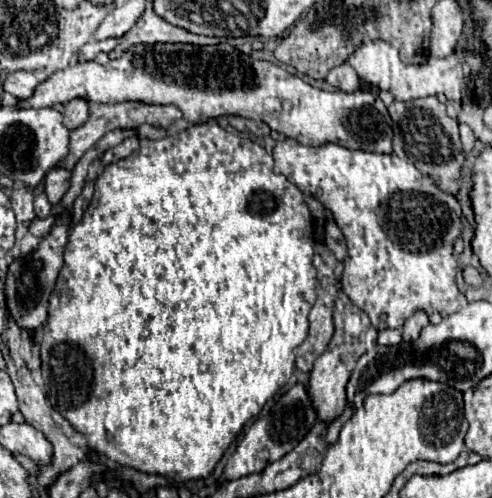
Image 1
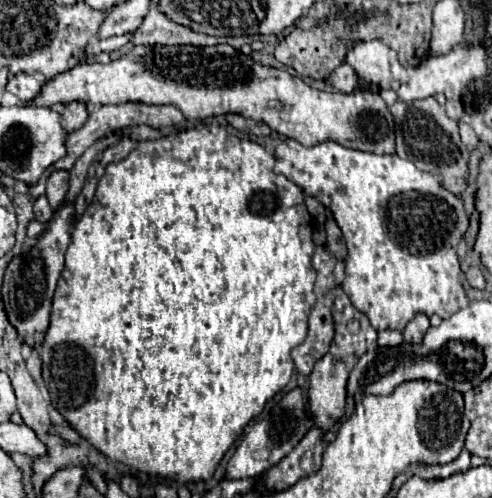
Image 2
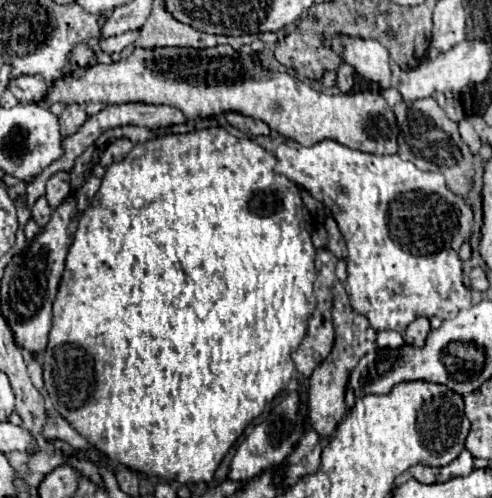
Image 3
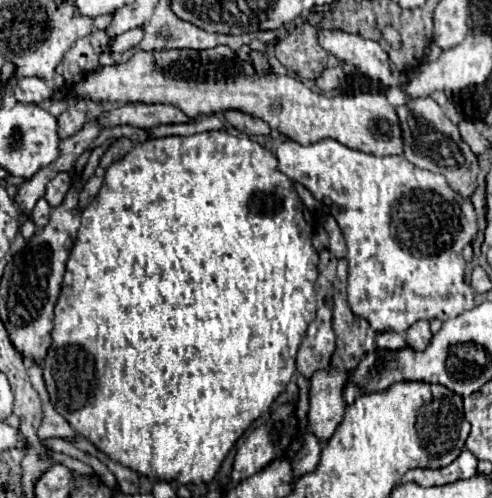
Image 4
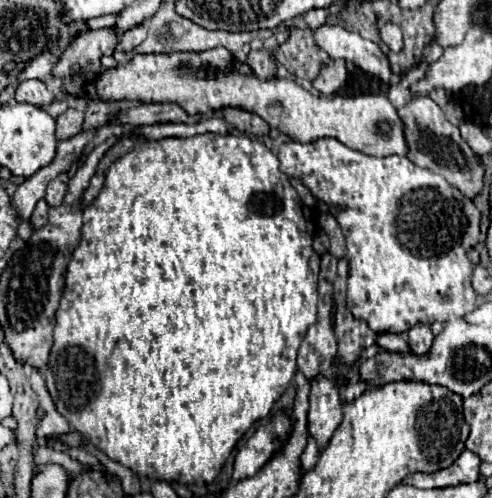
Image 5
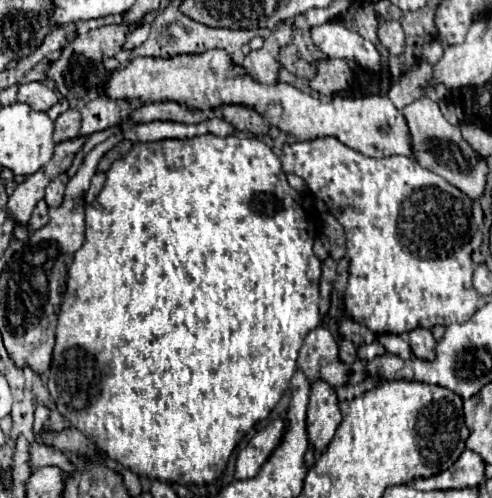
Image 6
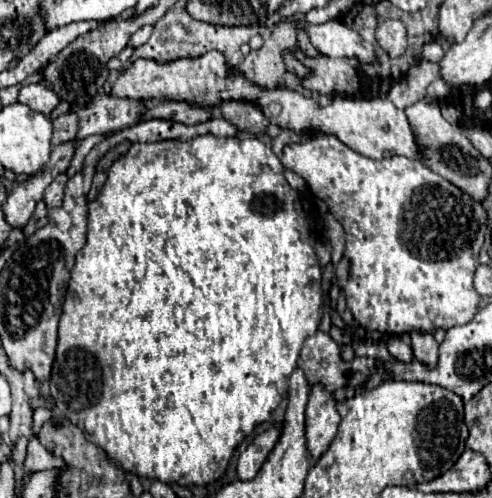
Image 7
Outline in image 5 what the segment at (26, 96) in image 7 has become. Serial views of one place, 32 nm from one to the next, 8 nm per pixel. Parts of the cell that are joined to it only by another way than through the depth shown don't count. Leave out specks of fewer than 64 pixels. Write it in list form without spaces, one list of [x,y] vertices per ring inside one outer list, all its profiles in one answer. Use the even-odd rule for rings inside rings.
[[[22,80],[16,86],[16,100],[42,108],[42,106],[52,104],[56,100],[56,96],[46,88],[46,84],[42,80]]]

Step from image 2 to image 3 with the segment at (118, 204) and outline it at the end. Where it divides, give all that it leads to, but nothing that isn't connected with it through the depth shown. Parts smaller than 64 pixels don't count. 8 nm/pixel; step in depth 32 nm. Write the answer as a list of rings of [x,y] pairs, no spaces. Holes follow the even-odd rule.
[[[210,126],[188,134],[164,134],[136,144],[124,160],[106,168],[96,196],[80,216],[66,254],[66,270],[54,300],[52,328],[48,334],[48,344],[42,352],[42,366],[44,386],[50,394],[52,406],[80,436],[84,436],[110,460],[166,482],[210,482],[218,464],[230,446],[242,436],[244,428],[262,414],[266,404],[282,392],[292,378],[292,352],[306,336],[308,320],[316,308],[316,296],[312,290],[316,280],[316,248],[312,246],[312,226],[304,212],[298,186],[286,176],[276,174],[274,166],[276,158],[254,140],[236,138],[222,126]]]

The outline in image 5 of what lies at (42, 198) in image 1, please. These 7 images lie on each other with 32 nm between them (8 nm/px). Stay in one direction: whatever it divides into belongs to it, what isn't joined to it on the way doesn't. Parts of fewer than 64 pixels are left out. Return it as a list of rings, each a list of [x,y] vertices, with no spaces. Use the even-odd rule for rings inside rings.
[[[40,200],[38,204],[36,204],[36,208],[34,208],[34,212],[32,212],[32,218],[30,218],[30,222],[34,224],[34,228],[42,228],[46,222],[48,222],[48,204],[46,204],[46,200]]]

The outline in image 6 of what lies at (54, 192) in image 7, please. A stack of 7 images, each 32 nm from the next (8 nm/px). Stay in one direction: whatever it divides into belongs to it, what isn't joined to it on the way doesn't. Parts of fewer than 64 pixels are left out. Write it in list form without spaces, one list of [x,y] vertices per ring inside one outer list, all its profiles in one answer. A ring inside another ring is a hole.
[[[66,174],[56,176],[56,178],[48,184],[48,188],[46,188],[46,196],[44,196],[44,200],[46,200],[48,206],[60,206],[60,204],[62,204],[66,184],[68,184],[68,176],[66,176]]]

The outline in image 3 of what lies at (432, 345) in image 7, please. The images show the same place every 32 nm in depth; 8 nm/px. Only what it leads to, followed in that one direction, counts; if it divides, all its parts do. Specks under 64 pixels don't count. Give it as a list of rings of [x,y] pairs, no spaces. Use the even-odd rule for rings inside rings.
[[[420,316],[412,324],[408,324],[408,328],[404,332],[404,340],[406,340],[406,344],[412,344],[412,346],[424,346],[428,332],[430,332],[430,322],[428,322],[428,318]]]

